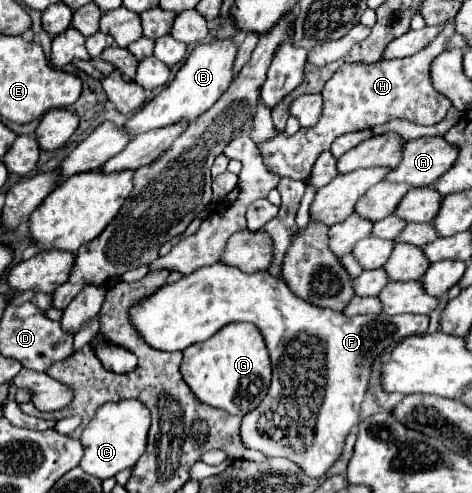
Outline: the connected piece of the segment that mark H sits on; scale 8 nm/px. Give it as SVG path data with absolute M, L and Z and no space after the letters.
M451 19L443 23L443 31L425 49L421 49L411 57L381 61L373 65L359 65L359 63L341 65L341 69L337 69L337 73L327 81L321 93L325 109L319 123L313 129L301 129L293 137L285 137L283 133L279 133L271 141L259 145L269 169L279 177L305 181L317 157L323 151L327 151L339 135L373 129L389 123L391 119L405 119L415 125L439 123L445 117L447 109L451 107L451 101L443 97L439 91L435 91L435 87L431 85L429 67L433 57L445 51L449 37L453 35L455 35L455 25Z

